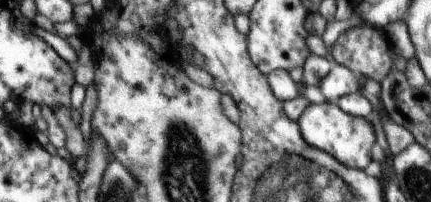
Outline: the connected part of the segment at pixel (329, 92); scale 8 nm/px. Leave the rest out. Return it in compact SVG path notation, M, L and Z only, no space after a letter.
M335 64L317 87L326 100L341 98L349 93L359 92L365 86L367 78L357 75L350 68Z

